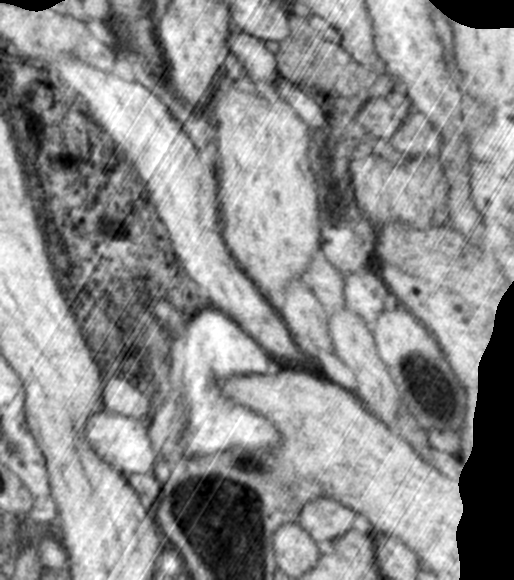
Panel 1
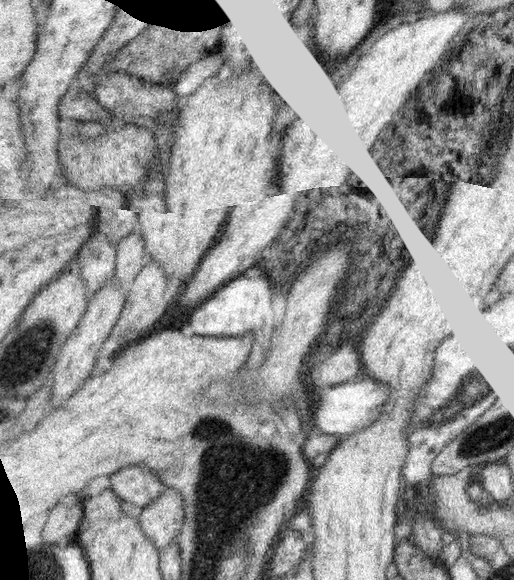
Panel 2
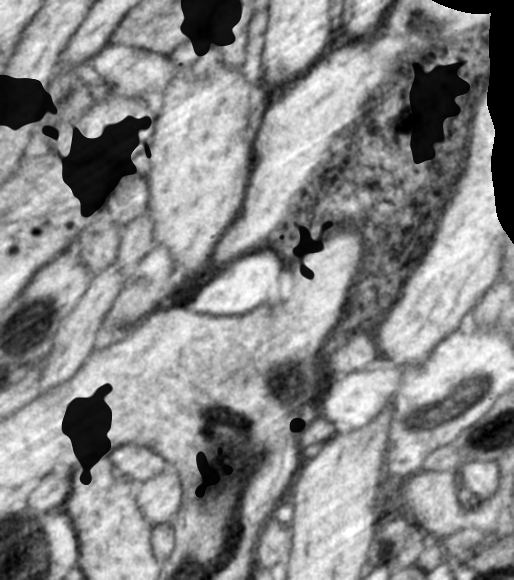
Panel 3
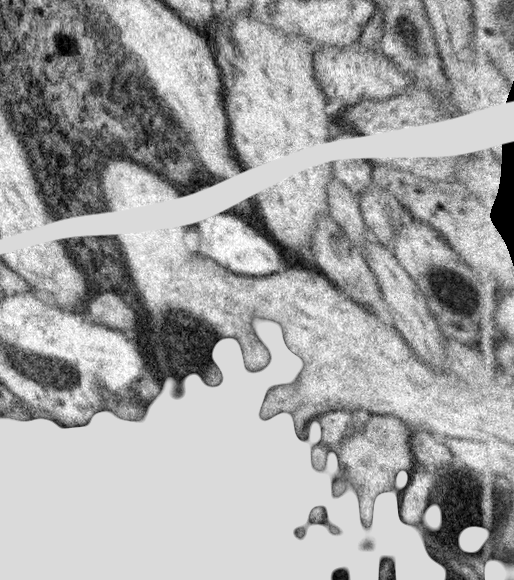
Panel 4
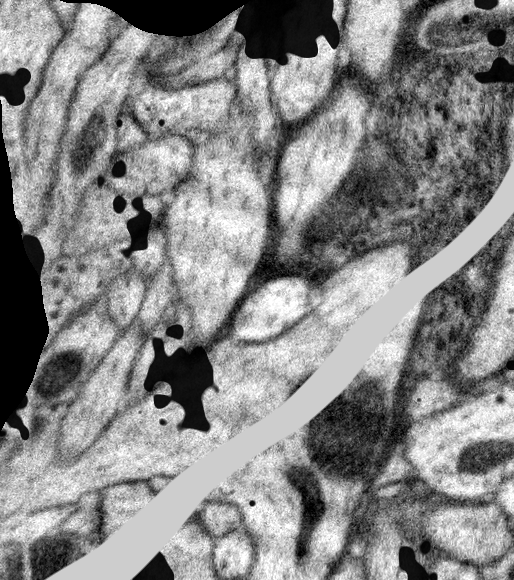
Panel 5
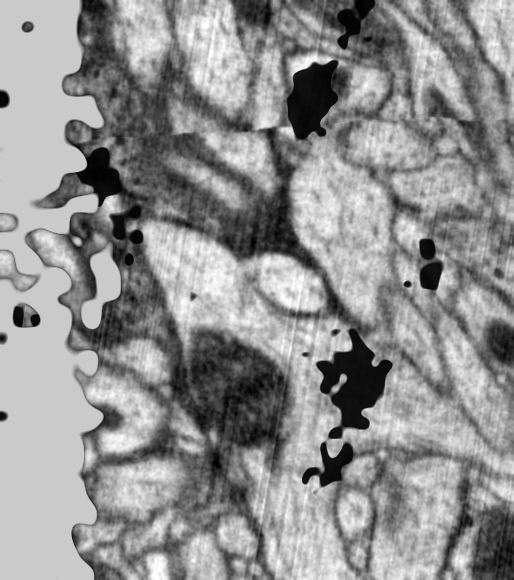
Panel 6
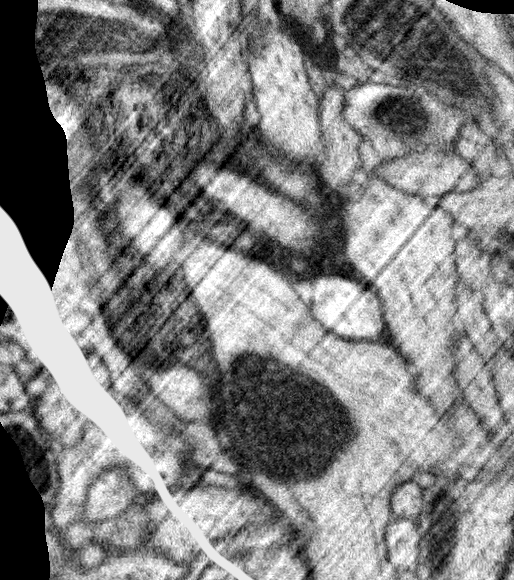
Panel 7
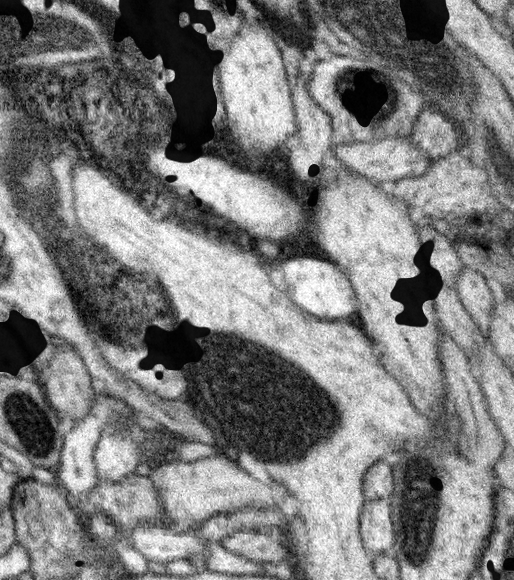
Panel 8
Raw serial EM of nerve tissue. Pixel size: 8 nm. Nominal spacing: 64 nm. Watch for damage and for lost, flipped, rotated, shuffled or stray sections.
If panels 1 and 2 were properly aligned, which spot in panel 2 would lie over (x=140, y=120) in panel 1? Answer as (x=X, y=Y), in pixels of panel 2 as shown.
(x=396, y=60)

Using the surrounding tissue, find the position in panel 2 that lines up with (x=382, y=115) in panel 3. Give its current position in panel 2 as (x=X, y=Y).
(x=430, y=101)

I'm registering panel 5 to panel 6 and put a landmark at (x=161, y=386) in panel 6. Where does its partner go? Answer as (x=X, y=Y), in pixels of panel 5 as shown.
(x=423, y=427)

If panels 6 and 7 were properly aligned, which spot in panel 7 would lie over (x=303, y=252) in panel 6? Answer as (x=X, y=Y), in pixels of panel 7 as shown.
(x=357, y=277)

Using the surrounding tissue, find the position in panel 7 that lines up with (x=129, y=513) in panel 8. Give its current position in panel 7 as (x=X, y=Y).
(x=131, y=541)

